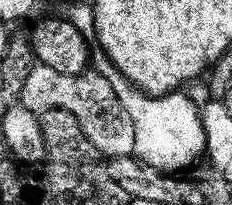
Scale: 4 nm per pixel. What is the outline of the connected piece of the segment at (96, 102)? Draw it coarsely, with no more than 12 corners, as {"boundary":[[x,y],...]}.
{"boundary":[[36,63],[19,103],[77,118],[100,157],[136,155],[133,121],[94,70]]}

